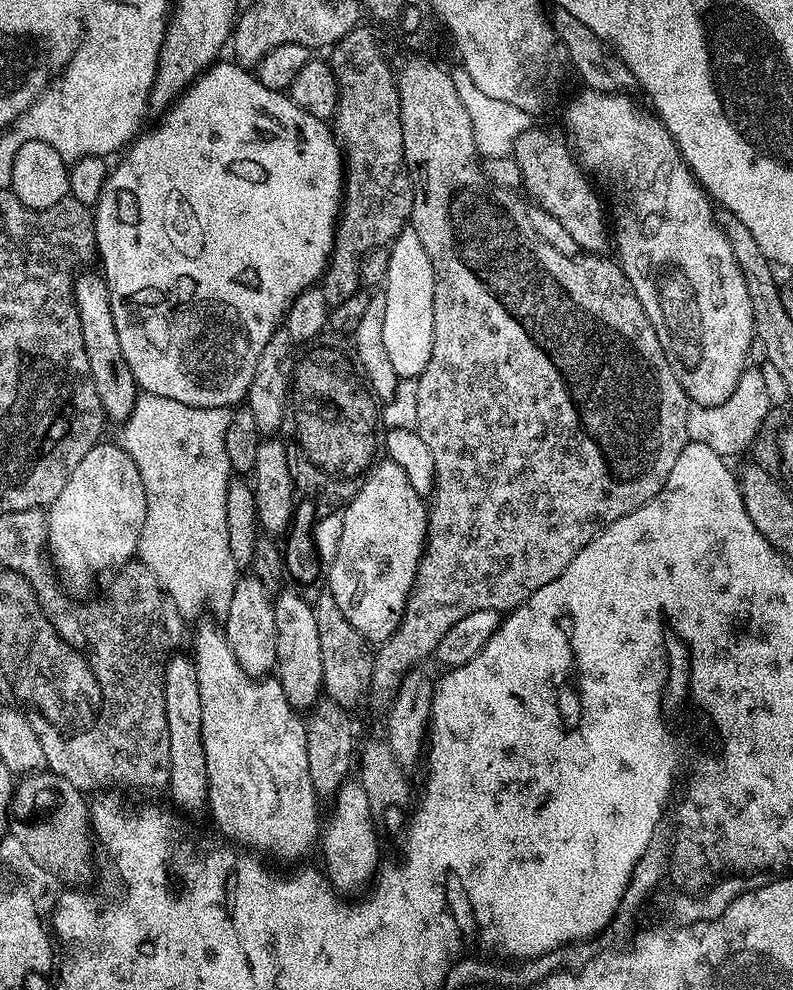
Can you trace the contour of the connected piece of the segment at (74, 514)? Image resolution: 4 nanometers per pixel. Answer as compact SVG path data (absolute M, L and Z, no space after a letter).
M119 443L95 444L86 454L86 458L82 458L82 462L74 466L66 486L62 486L62 494L58 494L58 498L54 498L54 502L46 508L48 525L46 548L61 585L73 597L80 596L83 592L91 590L99 572L128 563L137 555L145 522L146 490L142 486L142 474L138 474L134 458L130 458L130 454L126 454L126 450L120 447Z

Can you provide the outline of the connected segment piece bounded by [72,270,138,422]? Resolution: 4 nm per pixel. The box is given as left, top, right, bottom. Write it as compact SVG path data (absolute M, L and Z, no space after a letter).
M92 270L81 271L72 282L72 297L78 310L82 342L86 346L90 374L94 378L94 386L98 390L98 398L104 407L105 417L109 421L123 422L128 419L136 405L138 395L136 379L130 368L126 366L122 346L118 343L118 330L114 330L114 314L104 277L99 271L88 271Z

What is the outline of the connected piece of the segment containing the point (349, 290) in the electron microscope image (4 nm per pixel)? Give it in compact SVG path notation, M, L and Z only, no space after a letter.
M358 26L336 41L330 49L330 63L336 81L340 83L340 97L336 103L334 135L344 158L344 194L336 222L336 237L332 253L319 288L326 294L329 306L346 302L350 294L361 291L360 263L365 254L375 248L391 245L412 218L412 179L408 177L408 164L402 146L402 118L400 95L396 89L393 65L388 65L376 36L365 26Z

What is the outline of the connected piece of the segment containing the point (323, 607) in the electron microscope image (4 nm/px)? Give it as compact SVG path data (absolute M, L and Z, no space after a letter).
M327 590L321 591L321 596L314 600L312 609L314 610L314 619L316 619L318 625L318 639L322 650L323 691L329 699L338 702L343 708L351 709L352 704L358 703L360 699L363 701L367 697L368 687L372 685L373 645L364 640L362 634L358 634L358 630L354 630L354 626L350 626L350 622L346 622L346 617L342 614L338 602L334 602L334 598Z

